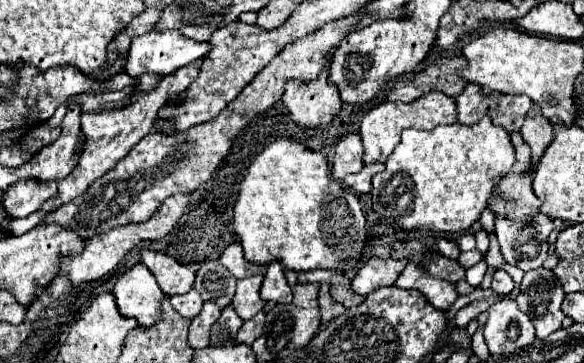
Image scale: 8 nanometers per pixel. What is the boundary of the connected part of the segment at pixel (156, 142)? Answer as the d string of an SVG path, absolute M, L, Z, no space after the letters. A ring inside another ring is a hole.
M354 16L342 18L338 22L328 22L314 34L308 34L288 46L230 102L214 120L206 124L198 124L194 128L184 130L178 136L164 136L160 132L146 134L138 146L134 146L110 172L98 178L86 194L76 198L76 202L68 202L60 206L60 210L48 214L42 226L48 224L62 224L68 230L74 230L80 238L92 238L94 234L108 232L116 226L130 224L130 222L144 222L148 220L172 194L190 194L198 186L208 180L208 174L218 168L226 152L230 150L232 140L258 112L270 108L278 102L284 94L286 80L290 78L316 78L326 62L326 52L336 50L340 40L346 36L350 26L356 22Z

